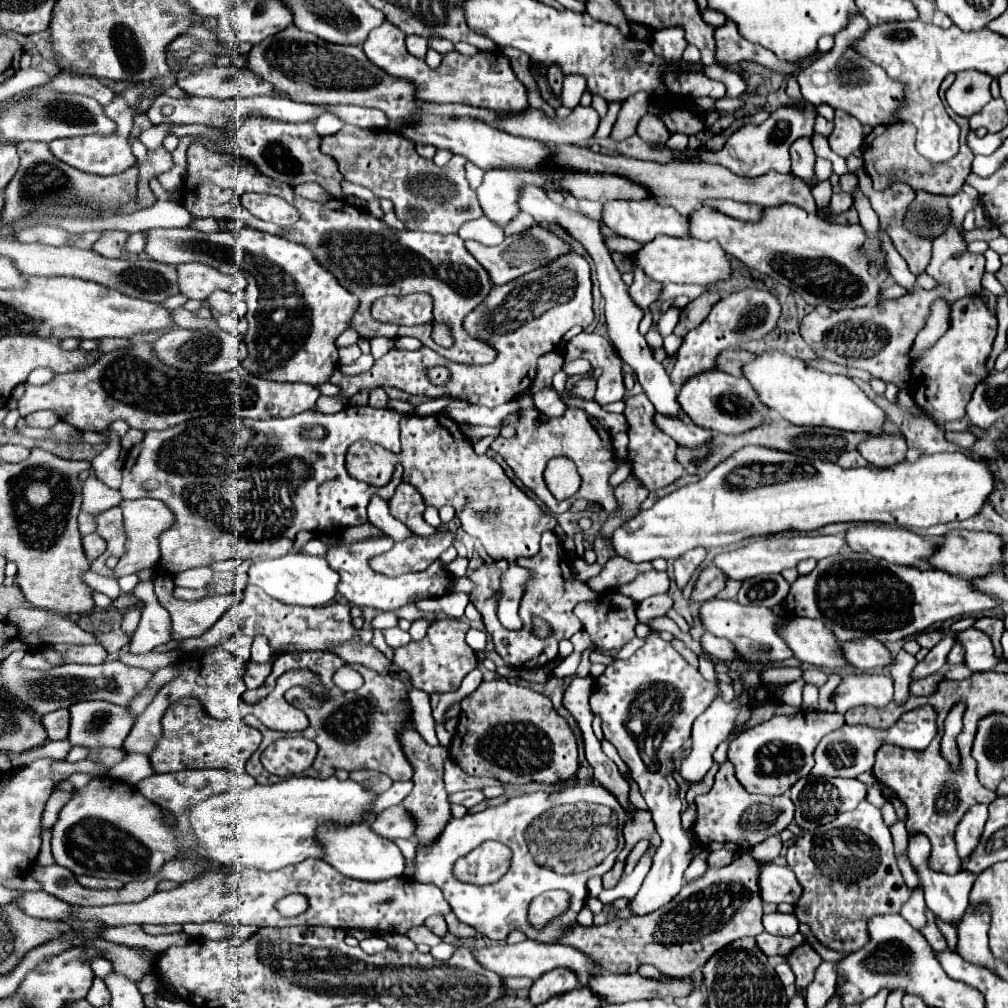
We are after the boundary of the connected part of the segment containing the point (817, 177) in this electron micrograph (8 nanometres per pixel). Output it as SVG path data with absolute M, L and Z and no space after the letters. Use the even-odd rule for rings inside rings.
M817 157L817 163L815 163L815 175L813 176L813 179L806 182L806 184L817 184L825 181L825 179L829 179L831 173L833 173L833 169L831 169L831 161Z

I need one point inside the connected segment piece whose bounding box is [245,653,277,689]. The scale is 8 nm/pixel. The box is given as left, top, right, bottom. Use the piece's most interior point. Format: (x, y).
(256, 673)

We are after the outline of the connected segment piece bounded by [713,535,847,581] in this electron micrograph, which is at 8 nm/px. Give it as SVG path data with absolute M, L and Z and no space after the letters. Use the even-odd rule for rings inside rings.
M827 535L827 537L773 537L773 539L757 539L751 541L745 547L739 547L729 553L719 553L713 557L713 565L723 571L727 579L749 579L755 575L769 575L769 573L781 573L783 569L795 567L801 559L813 557L813 559L823 559L827 555L837 555L845 547L843 535Z

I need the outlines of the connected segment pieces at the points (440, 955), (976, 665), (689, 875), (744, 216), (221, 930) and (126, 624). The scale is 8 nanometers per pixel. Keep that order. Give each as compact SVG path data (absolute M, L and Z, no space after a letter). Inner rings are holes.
M439 943L439 945L435 945L435 947L431 949L431 955L433 955L435 959L439 959L439 961L445 961L447 957L451 957L451 955L455 953L455 949L457 949L457 947L453 947L451 943Z
M965 629L957 635L957 639L965 647L965 663L971 671L989 671L997 663L1005 661L1003 655L997 657L991 637L979 629Z
M701 849L701 853L691 861L691 865L685 871L685 883L691 881L691 879L697 879L699 875L703 875L703 871L707 867L705 861L707 861L707 853L705 853L705 849Z
M707 201L705 205L715 207L723 211L725 215L731 215L739 221L755 221L759 219L763 207L761 205L749 205L749 203L735 203L735 201Z
M201 923L201 925L183 925L183 931L191 937L205 937L205 939L225 939L229 935L229 925L223 923Z
M132 606L128 608L126 614L124 614L123 616L123 621L121 625L123 631L125 631L127 635L132 636L135 630L137 629L140 618L141 610L138 606Z

